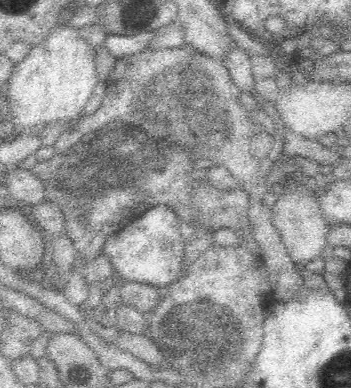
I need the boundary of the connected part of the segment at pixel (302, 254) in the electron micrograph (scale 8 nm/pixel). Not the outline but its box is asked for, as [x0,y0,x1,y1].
[271,186,330,271]

